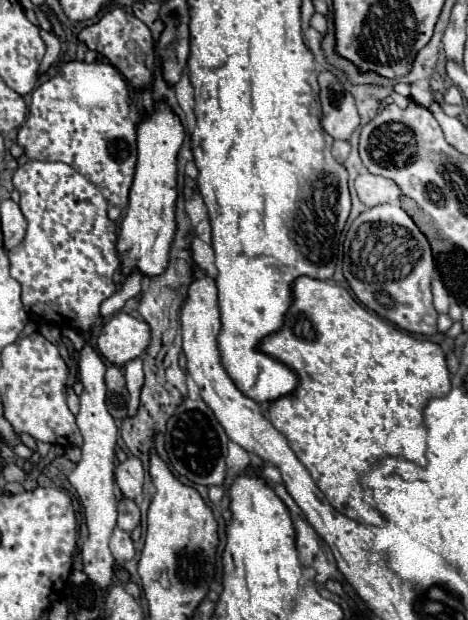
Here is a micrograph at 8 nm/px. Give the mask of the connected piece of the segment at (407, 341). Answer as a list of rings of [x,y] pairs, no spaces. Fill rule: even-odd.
[[[301,275],[291,287],[293,303],[285,313],[283,327],[261,339],[259,351],[281,361],[297,373],[297,387],[293,393],[283,395],[267,405],[267,415],[277,431],[287,437],[287,445],[295,451],[297,459],[307,467],[317,487],[333,503],[333,507],[369,525],[383,525],[379,511],[363,503],[363,489],[359,475],[383,459],[385,435],[397,425],[423,423],[423,407],[429,399],[443,397],[451,389],[445,353],[433,341],[415,339],[413,335],[397,329],[393,323],[361,307],[351,293],[333,281],[319,281]]]

